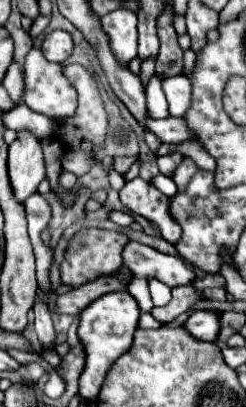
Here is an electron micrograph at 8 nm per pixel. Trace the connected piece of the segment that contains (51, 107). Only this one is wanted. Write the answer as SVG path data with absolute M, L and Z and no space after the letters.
M31 47L31 51L25 57L25 63L23 63L23 81L25 81L23 101L33 111L37 111L41 115L47 115L47 117L53 117L53 119L55 117L67 119L67 117L75 115L75 107L77 107L77 91L75 91L75 87L63 75L63 67L49 63L41 55L41 49L37 49L37 47Z

